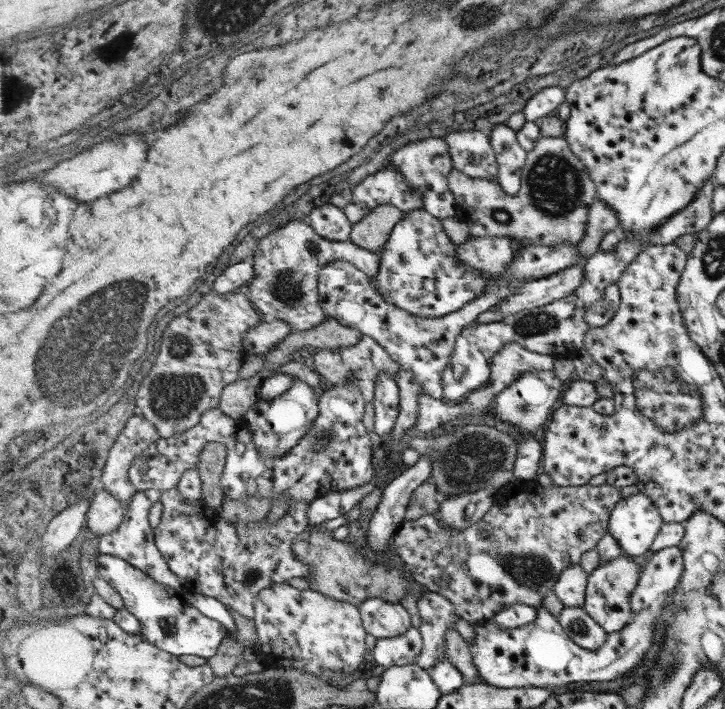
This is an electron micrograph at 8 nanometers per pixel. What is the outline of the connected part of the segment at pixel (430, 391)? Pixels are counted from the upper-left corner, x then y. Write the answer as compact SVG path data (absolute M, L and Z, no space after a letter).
M336 260L321 270L319 278L319 296L329 318L342 321L347 326L358 328L364 335L377 339L400 364L401 369L414 374L425 390L425 395L435 399L444 399L443 373L455 350L457 337L465 328L476 322L479 314L496 308L505 297L516 295L525 282L537 279L510 278L492 282L485 294L461 310L441 318L423 318L387 302L378 292L372 278L352 262Z

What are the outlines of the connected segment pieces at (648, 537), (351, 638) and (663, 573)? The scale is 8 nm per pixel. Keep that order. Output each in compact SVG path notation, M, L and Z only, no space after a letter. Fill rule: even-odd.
M638 491L617 503L611 515L609 533L619 541L621 548L627 555L641 558L645 552L649 552L654 546L654 542L658 539L659 532L662 531L664 524L662 513L651 500L651 496Z
M272 583L255 597L254 609L253 619L257 625L258 643L253 647L266 669L296 669L325 678L323 669L331 669L335 673L353 673L359 670L369 652L367 630L363 628L359 608L313 588L302 591L289 583Z
M680 546L657 551L644 564L642 580L630 600L634 614L649 608L655 600L665 598L680 583L684 573L684 558Z

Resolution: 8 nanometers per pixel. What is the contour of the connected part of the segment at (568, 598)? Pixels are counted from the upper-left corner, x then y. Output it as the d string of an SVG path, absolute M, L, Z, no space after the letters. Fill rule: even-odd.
M580 564L562 572L555 586L555 594L565 607L584 606L589 577L589 573Z

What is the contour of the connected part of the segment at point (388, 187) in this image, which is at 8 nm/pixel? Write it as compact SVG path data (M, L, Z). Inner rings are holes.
M386 166L353 188L351 209L346 216L356 225L363 216L381 205L396 206L407 214L423 209L425 203L423 195L408 183L397 167Z

